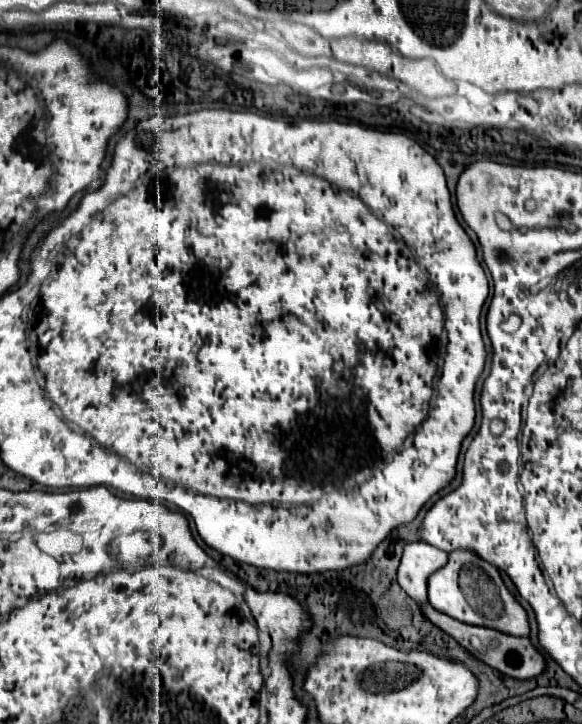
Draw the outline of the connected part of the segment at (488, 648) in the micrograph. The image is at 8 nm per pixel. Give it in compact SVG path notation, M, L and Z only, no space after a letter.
M421 602L421 612L423 616L433 622L435 626L439 626L443 632L451 634L457 642L461 642L471 654L475 654L479 660L483 660L485 664L493 666L495 670L511 676L511 678L519 678L519 680L527 680L527 678L533 678L537 674L543 672L545 668L545 660L543 656L531 646L531 642L527 638L517 638L517 636L511 636L511 634L503 634L499 630L493 630L493 628L481 628L481 626L471 626L471 624L463 624L439 610L433 610L433 606L429 602Z

